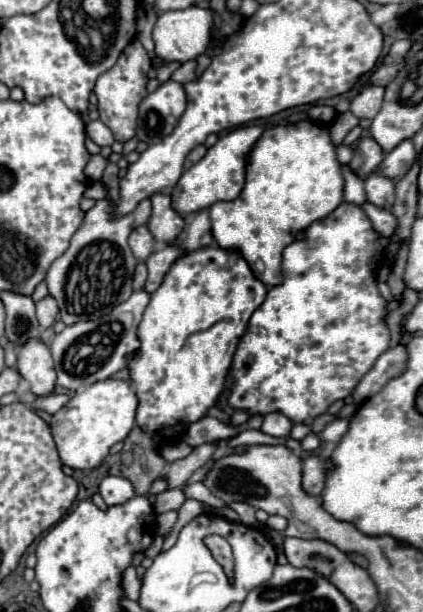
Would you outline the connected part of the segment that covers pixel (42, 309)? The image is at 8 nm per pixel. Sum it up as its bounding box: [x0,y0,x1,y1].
[37,296,57,328]

